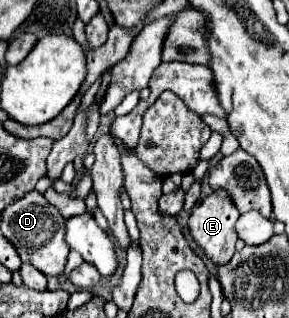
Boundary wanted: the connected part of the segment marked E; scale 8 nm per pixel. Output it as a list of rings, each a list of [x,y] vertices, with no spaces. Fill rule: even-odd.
[[[217,191],[217,195],[211,193],[191,211],[187,223],[189,233],[205,257],[215,265],[229,263],[235,253],[237,235],[233,235],[233,223],[237,219],[239,211],[225,191]]]

